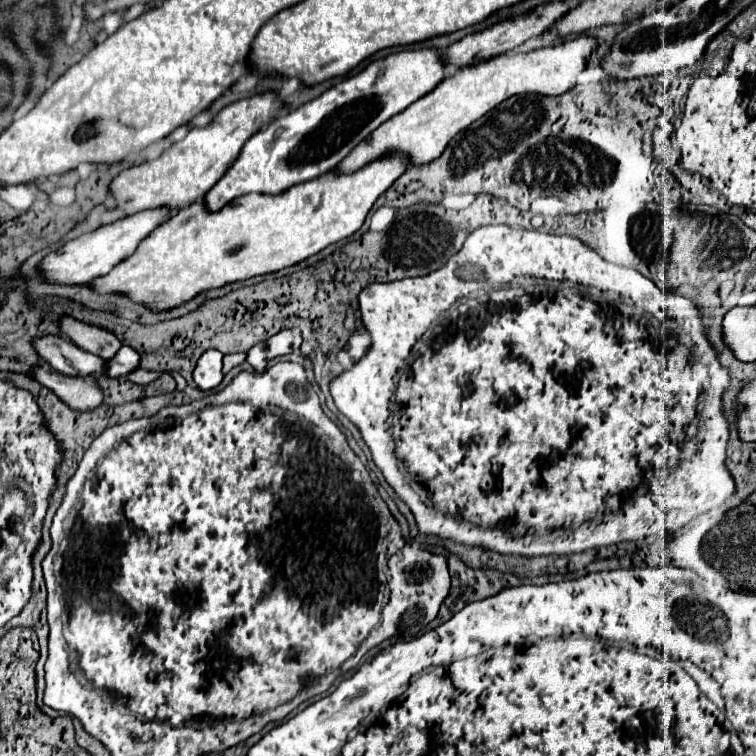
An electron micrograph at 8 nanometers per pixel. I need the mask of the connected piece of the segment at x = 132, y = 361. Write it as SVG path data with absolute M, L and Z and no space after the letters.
M122 346L118 350L118 356L114 356L114 360L106 360L106 374L108 376L126 376L130 370L138 368L138 352L132 350L130 346Z

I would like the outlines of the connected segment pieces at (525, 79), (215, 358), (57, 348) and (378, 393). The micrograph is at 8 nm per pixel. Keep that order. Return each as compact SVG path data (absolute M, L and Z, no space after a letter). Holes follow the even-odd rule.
M578 36L576 40L566 40L554 46L536 48L530 52L506 52L500 56L492 56L488 60L474 62L470 66L458 68L452 76L442 80L434 92L428 92L418 100L418 104L410 104L406 112L394 116L394 120L386 120L382 128L376 128L374 134L370 134L342 164L338 164L338 172L354 172L362 168L362 164L368 164L382 154L388 154L392 150L408 152L412 158L412 164L428 164L436 160L446 144L466 126L470 126L474 120L490 112L500 102L508 100L514 94L564 94L570 88L576 86L576 78L586 66L590 64L590 56L598 50L602 44L596 36Z
M206 350L194 370L194 382L200 390L212 390L222 382L222 352Z
M42 336L42 340L34 340L34 350L42 356L56 372L64 376L88 376L88 374L104 374L104 360L82 352L76 344L62 336Z
M542 196L537 201L538 210L528 211L532 214L532 228L480 226L468 234L464 246L442 268L420 278L368 284L358 294L358 304L362 324L372 338L372 346L350 370L344 370L330 382L334 404L360 430L366 446L372 452L372 460L382 470L386 482L412 510L420 534L450 538L458 544L478 546L498 554L534 558L548 554L564 556L598 546L642 540L660 532L676 532L692 518L724 504L736 492L734 478L726 468L726 448L730 438L726 414L722 408L702 408L702 400L710 404L710 396L702 396L706 388L712 388L710 368L702 362L694 362L692 350L684 346L674 332L666 332L660 344L656 344L648 334L648 324L652 320L646 316L646 312L642 312L636 296L618 296L606 290L606 284L602 284L600 266L606 266L606 262L600 262L600 256L578 238L556 236L552 232L552 226L558 220L558 199L555 196ZM424 334L430 334L428 344L416 344L416 340Z

